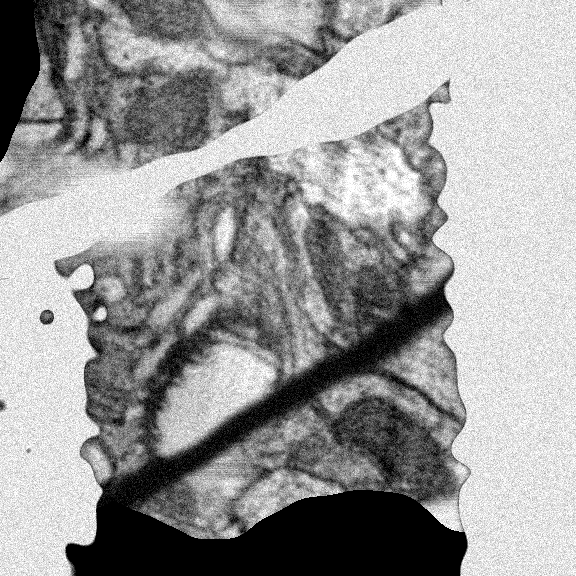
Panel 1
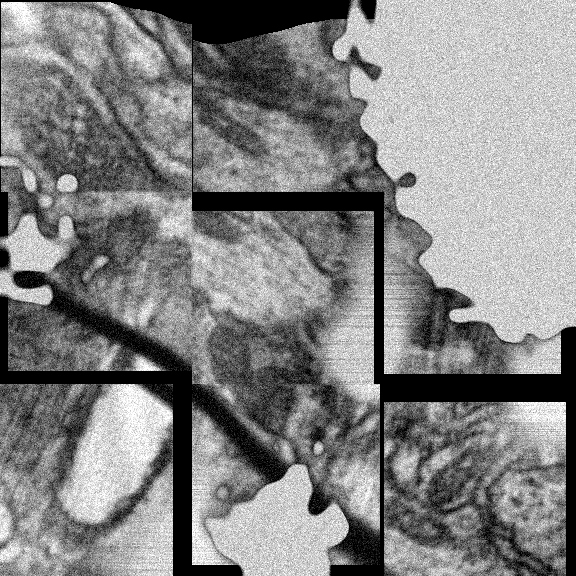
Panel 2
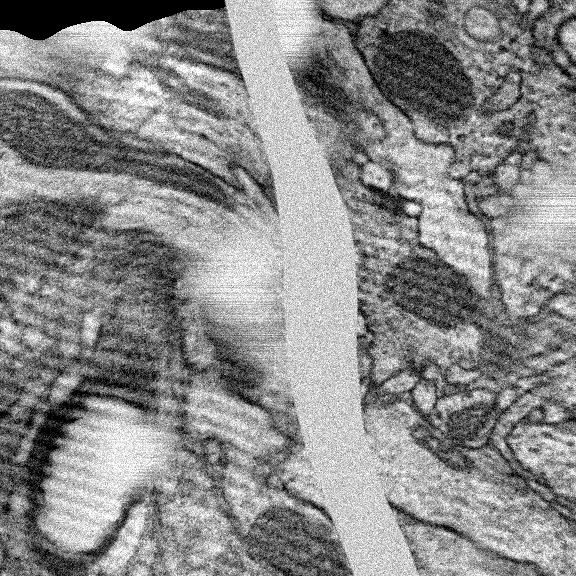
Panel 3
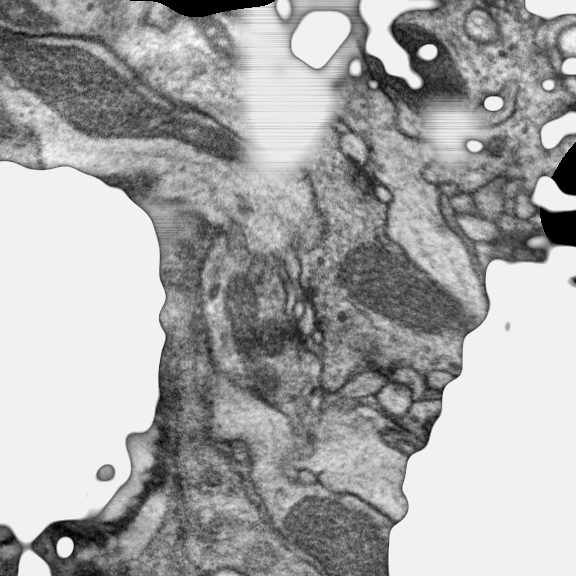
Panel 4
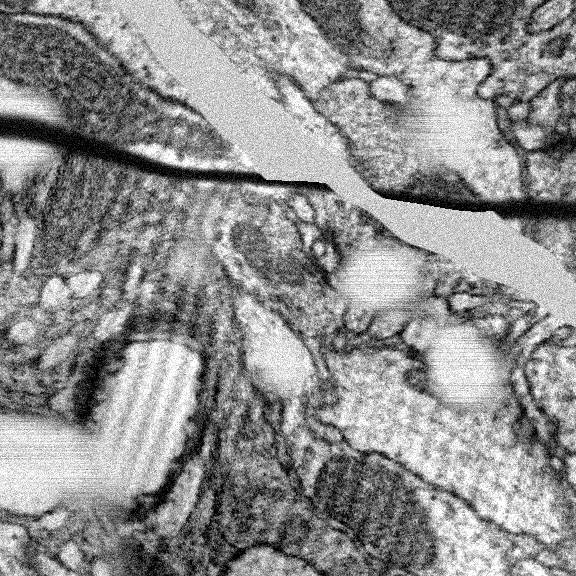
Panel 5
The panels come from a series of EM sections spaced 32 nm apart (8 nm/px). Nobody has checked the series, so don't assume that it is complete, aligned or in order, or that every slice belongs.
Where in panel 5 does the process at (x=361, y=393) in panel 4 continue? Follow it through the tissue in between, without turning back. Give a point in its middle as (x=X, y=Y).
(x=388, y=321)

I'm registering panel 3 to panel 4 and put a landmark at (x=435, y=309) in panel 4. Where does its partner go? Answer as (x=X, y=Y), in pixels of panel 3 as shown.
(x=453, y=301)

